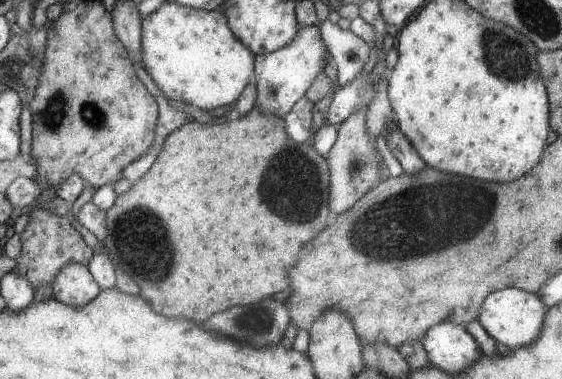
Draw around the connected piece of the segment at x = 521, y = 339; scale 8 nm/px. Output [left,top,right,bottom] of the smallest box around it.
[476,288,546,348]

